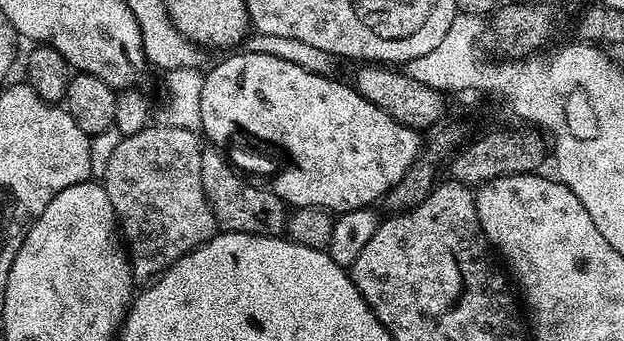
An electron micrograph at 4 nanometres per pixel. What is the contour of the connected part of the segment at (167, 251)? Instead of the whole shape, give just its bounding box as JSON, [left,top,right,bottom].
[103,124,218,284]

